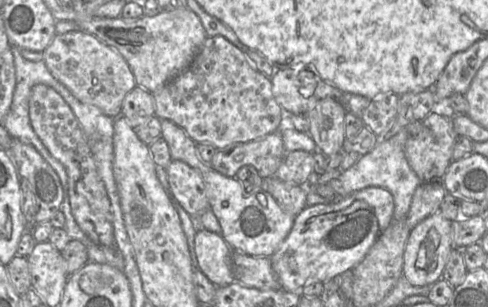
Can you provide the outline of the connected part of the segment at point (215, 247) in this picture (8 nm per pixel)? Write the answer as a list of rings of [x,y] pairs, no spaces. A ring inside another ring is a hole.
[[[200,229],[195,235],[195,254],[199,269],[216,286],[234,282],[231,254],[233,249],[221,234]]]

